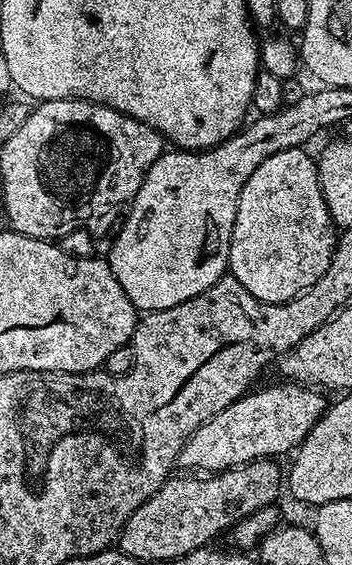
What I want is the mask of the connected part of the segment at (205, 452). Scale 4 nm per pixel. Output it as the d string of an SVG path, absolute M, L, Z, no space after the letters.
M280 381L262 391L250 390L236 399L223 413L215 413L183 445L178 464L189 473L216 473L253 463L257 459L288 456L311 433L327 410L326 396L320 390L299 383Z

